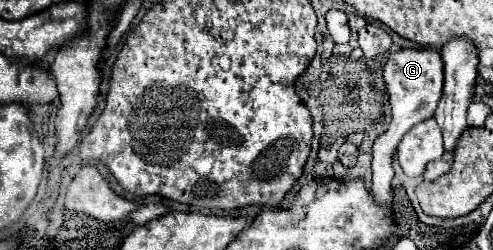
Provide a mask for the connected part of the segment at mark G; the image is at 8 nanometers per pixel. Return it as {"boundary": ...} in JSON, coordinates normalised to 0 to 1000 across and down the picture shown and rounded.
{"boundary":[[[826,192],[826,200],[805,200],[789,224],[781,272],[777,272],[777,312],[789,376],[789,424],[793,424],[793,504],[781,536],[765,544],[757,568],[757,744],[753,744],[753,784],[769,824],[797,832],[797,760],[793,760],[793,720],[797,720],[797,616],[817,552],[817,536],[838,512],[842,496],[878,472],[886,408],[895,392],[899,360],[899,248],[886,200],[878,192]]]}

